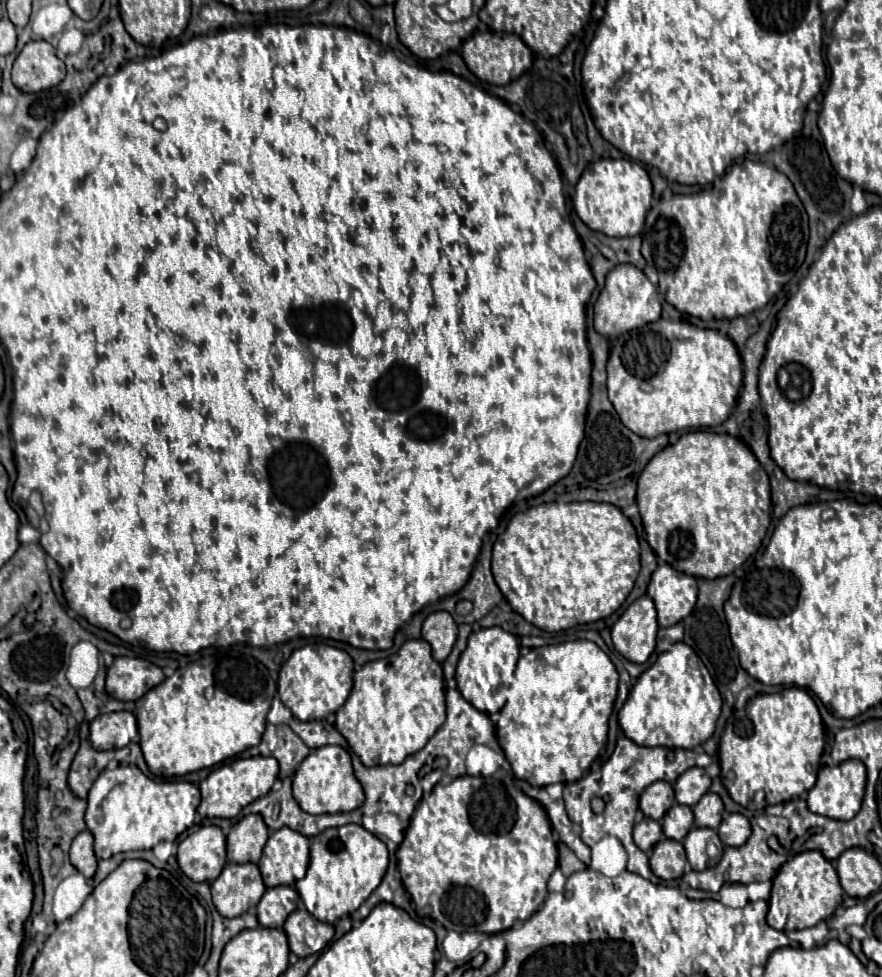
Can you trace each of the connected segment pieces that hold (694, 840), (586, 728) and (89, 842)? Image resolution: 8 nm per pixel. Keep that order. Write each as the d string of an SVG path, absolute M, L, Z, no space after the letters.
M691 828L689 834L685 836L683 840L683 846L685 846L685 852L687 852L687 860L691 864L693 870L705 870L709 866L709 858L705 854L705 846L707 842L715 838L715 830L711 828Z
M589 640L531 648L523 654L497 722L497 740L513 774L539 788L579 780L607 742L617 682L613 662Z
M83 830L81 834L77 834L77 838L71 844L69 858L71 858L71 864L85 878L93 878L93 874L97 870L97 858L93 854L93 836L89 830Z

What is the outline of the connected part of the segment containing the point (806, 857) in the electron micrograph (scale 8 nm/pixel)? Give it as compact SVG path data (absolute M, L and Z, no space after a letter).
M809 850L787 860L779 874L773 878L773 890L769 898L769 924L785 924L785 930L801 930L827 920L843 900L843 888L839 884L837 870L819 850Z

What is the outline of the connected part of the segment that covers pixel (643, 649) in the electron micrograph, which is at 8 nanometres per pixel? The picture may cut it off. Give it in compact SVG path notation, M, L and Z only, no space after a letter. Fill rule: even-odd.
M649 596L635 600L611 628L611 638L615 650L623 654L629 662L643 664L655 650L657 638L657 612Z

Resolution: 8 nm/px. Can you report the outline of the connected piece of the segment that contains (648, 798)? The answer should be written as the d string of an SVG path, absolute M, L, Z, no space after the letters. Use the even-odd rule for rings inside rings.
M655 782L639 798L641 812L651 820L661 820L665 812L673 806L673 786L669 782Z

